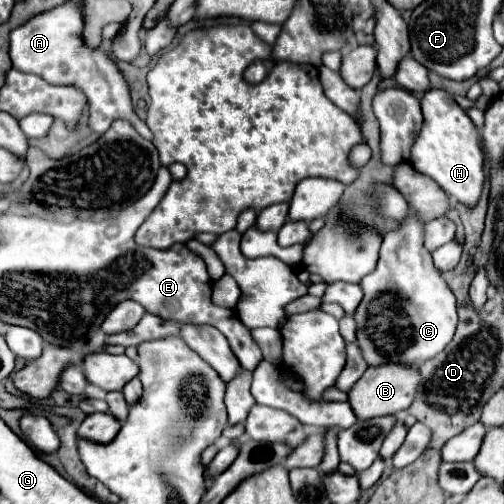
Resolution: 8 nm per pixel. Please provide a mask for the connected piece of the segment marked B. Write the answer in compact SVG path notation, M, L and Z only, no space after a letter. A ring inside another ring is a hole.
M389 363L383 367L369 367L349 391L349 403L361 421L383 417L383 415L397 415L399 411L405 411L407 407L411 407L417 387L419 387L419 367L417 365L403 367L403 363Z

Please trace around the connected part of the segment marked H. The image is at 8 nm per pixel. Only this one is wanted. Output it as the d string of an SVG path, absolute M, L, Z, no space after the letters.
M429 89L423 99L421 99L421 109L423 109L423 127L421 127L421 133L417 135L415 143L413 143L413 149L411 149L411 165L431 177L451 199L463 203L465 207L475 207L475 203L479 201L481 197L481 191L483 191L483 183L485 183L485 153L483 153L483 147L481 147L481 135L477 131L477 127L473 125L473 121L469 119L469 115L455 103L453 95L443 91L443 89Z

